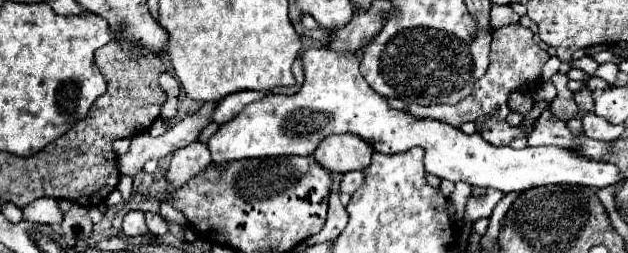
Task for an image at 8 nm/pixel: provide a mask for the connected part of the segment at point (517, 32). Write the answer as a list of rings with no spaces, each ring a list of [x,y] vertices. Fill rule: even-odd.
[[[520,23],[494,29],[492,37],[494,39],[492,39],[492,49],[490,49],[490,67],[484,73],[484,77],[480,77],[480,81],[476,81],[470,97],[462,99],[458,105],[432,105],[432,107],[410,105],[404,111],[418,119],[438,119],[452,127],[460,127],[468,121],[476,123],[480,117],[488,117],[498,107],[508,105],[508,97],[514,91],[534,91],[542,83],[542,67],[550,59],[548,51],[542,51],[534,43],[532,31],[522,27]]]

